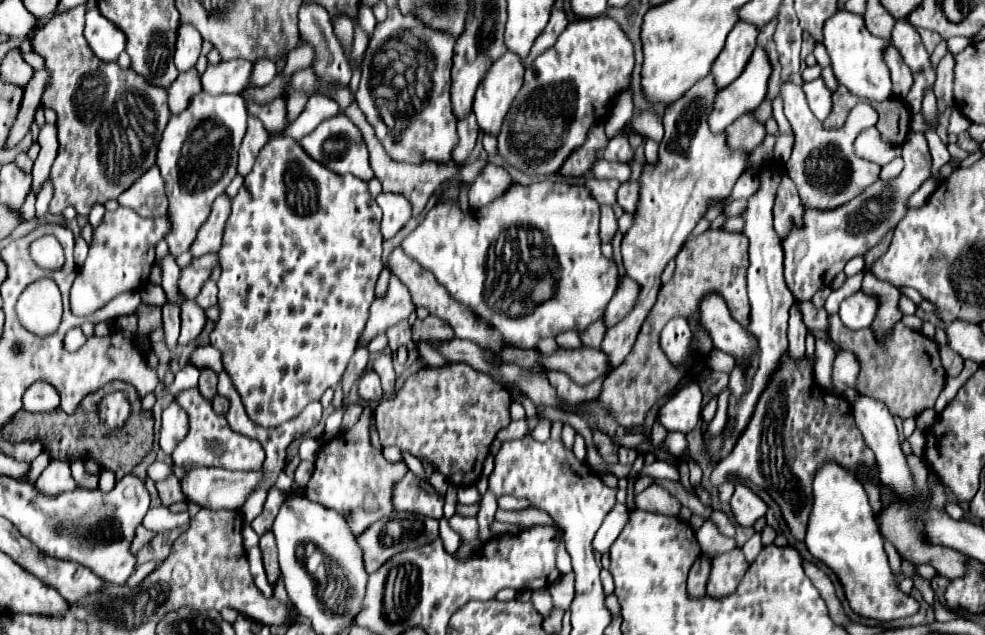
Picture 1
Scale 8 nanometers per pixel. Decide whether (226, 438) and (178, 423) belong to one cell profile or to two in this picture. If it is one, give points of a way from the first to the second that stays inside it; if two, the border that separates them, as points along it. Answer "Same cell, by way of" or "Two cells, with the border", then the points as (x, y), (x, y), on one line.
Two cells, with the border (171, 455), (175, 448), (185, 439), (190, 428), (187, 412), (175, 400)

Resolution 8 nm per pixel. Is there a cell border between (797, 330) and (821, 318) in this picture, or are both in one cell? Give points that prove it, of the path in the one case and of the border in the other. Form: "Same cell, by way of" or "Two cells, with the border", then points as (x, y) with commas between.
Two cells, with the border (801, 302), (800, 309), (803, 313), (803, 322), (805, 323), (805, 326), (808, 328), (808, 330)

